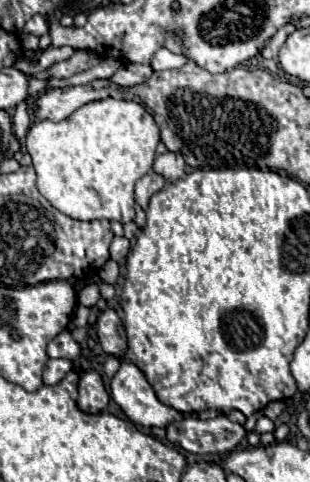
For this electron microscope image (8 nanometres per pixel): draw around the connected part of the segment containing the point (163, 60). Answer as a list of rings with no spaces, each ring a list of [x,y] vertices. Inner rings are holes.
[[[163,47],[153,56],[151,60],[151,67],[153,71],[160,72],[180,68],[187,62],[189,62],[189,59],[186,56],[174,54]]]

